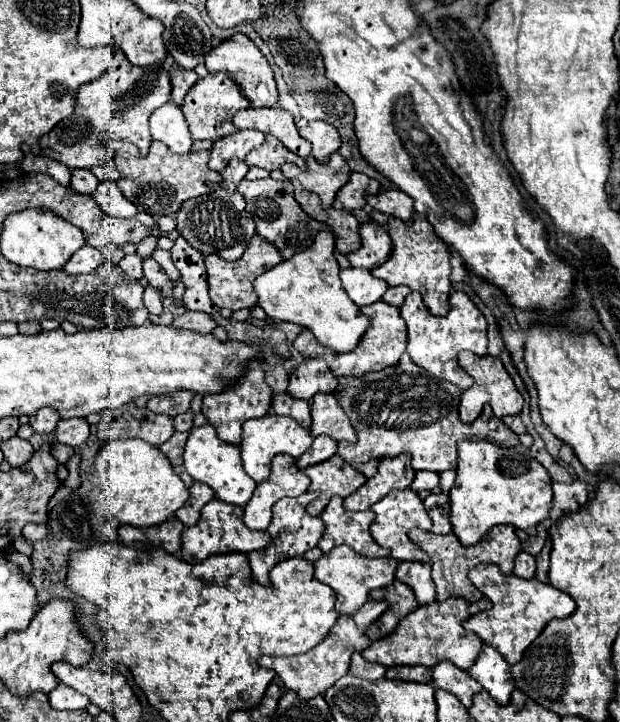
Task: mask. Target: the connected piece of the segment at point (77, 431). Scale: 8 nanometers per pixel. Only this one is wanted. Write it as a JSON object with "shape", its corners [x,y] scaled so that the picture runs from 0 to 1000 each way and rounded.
{"shape":[[[131,578],[98,580],[92,586],[92,594],[89,594],[89,608],[95,614],[105,614],[105,616],[115,616],[115,619],[127,619],[131,614],[140,611],[144,600],[147,597],[144,597],[140,580],[131,580]]]}

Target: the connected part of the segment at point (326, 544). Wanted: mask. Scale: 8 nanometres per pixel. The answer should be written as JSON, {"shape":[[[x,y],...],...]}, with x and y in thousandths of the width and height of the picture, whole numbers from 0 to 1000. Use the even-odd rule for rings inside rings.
{"shape":[[[540,686],[527,697],[524,708],[518,711],[518,719],[524,724],[524,741],[518,744],[511,758],[521,766],[534,763],[534,758],[540,755],[563,755],[589,771],[611,771],[611,769],[624,771],[627,769],[627,760],[615,760],[595,738],[595,727],[605,719],[598,705],[582,708],[582,711],[560,708],[553,705],[553,691]]]}

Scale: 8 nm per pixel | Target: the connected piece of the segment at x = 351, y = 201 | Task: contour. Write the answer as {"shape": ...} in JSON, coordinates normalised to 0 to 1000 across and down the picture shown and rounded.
{"shape":[[[566,240],[566,248],[550,265],[544,267],[544,276],[560,292],[582,289],[589,284],[589,270],[605,270],[611,265],[611,251],[585,242],[585,240]]]}

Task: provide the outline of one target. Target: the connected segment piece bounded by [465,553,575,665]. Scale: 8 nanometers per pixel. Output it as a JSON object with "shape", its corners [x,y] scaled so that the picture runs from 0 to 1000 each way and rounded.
{"shape":[[[837,766],[831,774],[827,794],[815,796],[802,783],[773,783],[760,788],[756,791],[760,807],[795,835],[795,841],[792,846],[773,846],[750,860],[750,871],[769,877],[779,885],[779,891],[798,896],[818,913],[821,921],[840,916],[844,902],[866,885],[866,880],[889,857],[911,857],[927,846],[927,832],[915,821],[882,807],[873,807],[869,802],[853,802],[863,799],[860,769]]]}

